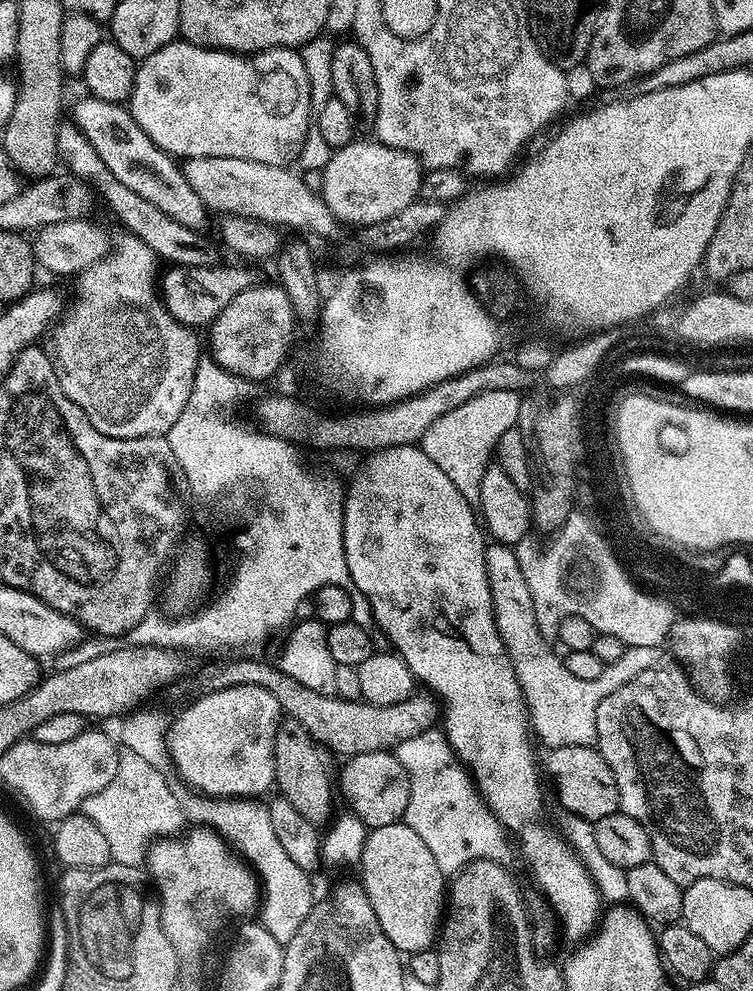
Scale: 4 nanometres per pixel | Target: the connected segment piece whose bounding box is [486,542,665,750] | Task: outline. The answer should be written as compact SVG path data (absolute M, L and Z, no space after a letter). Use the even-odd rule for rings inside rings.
M489 543L486 547L486 570L490 578L496 624L503 633L508 657L512 660L516 677L527 699L528 717L532 722L535 739L541 745L544 743L548 750L558 746L595 745L598 706L602 706L602 698L614 694L618 686L626 686L630 678L638 678L642 670L661 667L665 663L665 649L641 644L633 648L625 647L618 662L606 664L600 677L585 682L566 670L561 653L556 653L548 645L549 637L541 632L534 612L534 598L530 598L530 586L526 586L522 566L518 566L515 547Z

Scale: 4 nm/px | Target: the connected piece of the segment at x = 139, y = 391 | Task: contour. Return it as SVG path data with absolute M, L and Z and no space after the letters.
M124 234L121 240L117 239L112 251L104 259L99 260L94 266L90 266L86 271L81 272L79 276L75 277L76 296L80 301L77 302L76 309L73 312L71 309L59 321L58 327L50 336L50 341L52 340L52 348L50 347L52 363L56 366L56 373L66 398L70 398L70 402L77 404L88 415L94 430L114 438L122 438L123 440L142 438L143 436L164 436L170 430L170 426L174 426L174 422L178 422L178 414L182 414L182 409L190 398L190 390L194 386L194 374L198 370L199 360L202 357L200 340L196 337L199 335L193 329L186 327L182 322L175 320L168 313L168 308L165 306L158 291L156 260L158 261L156 251L146 241L140 240L139 237Z

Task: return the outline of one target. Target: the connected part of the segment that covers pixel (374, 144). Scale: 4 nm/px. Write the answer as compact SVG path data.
M357 138L352 143L333 151L329 164L322 171L324 181L318 184L318 188L326 206L330 206L337 220L345 225L363 226L374 222L386 222L386 218L394 218L394 214L410 206L410 202L414 202L421 195L425 173L425 165L414 154L406 150L398 150L394 146L386 146L375 138L369 138L369 140Z

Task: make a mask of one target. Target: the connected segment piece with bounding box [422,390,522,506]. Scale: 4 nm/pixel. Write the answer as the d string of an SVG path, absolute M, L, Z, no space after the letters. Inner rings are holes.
M486 390L462 406L454 406L448 414L442 414L430 430L426 430L422 447L426 454L443 470L450 482L462 493L462 498L474 506L479 505L482 490L482 474L494 456L498 438L506 430L517 427L520 419L521 393L510 390Z

